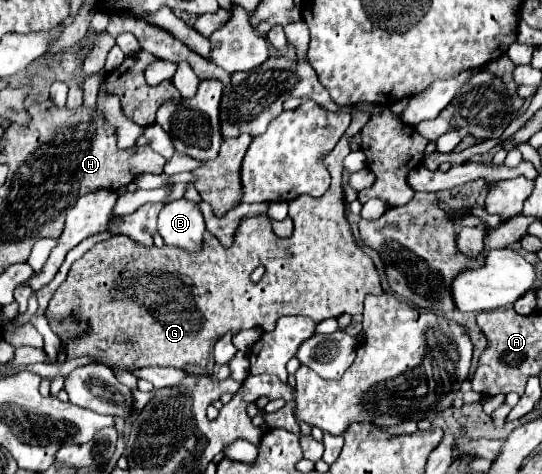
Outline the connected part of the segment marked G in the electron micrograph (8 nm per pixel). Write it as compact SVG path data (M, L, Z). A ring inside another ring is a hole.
M354 107L353 120L339 139L339 143L323 155L323 165L331 175L331 187L321 197L299 195L289 203L289 217L295 223L295 231L291 237L281 239L273 233L267 215L255 215L241 221L233 247L225 249L211 233L203 235L201 251L179 251L177 247L135 247L125 237L111 237L99 241L93 249L89 249L81 259L77 259L67 279L55 291L53 299L47 307L47 317L63 319L69 313L79 315L89 325L89 333L77 343L65 343L67 359L91 355L105 365L117 365L119 369L135 369L135 367L175 367L187 373L213 373L213 345L227 331L241 329L263 329L271 331L279 317L283 315L305 315L315 323L321 323L331 317L339 317L343 313L357 315L363 311L363 299L367 295L383 295L379 275L371 263L371 259L355 245L353 233L345 219L343 205L343 189L341 189L341 171L343 159L349 155L349 137L357 134L369 121L370 115ZM263 265L265 275L259 283L253 283L249 275L255 267Z

